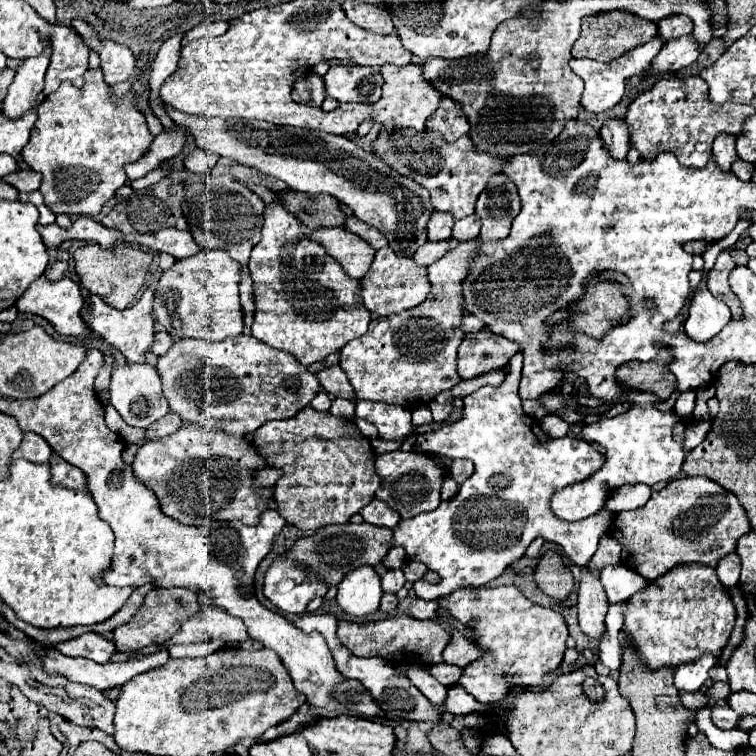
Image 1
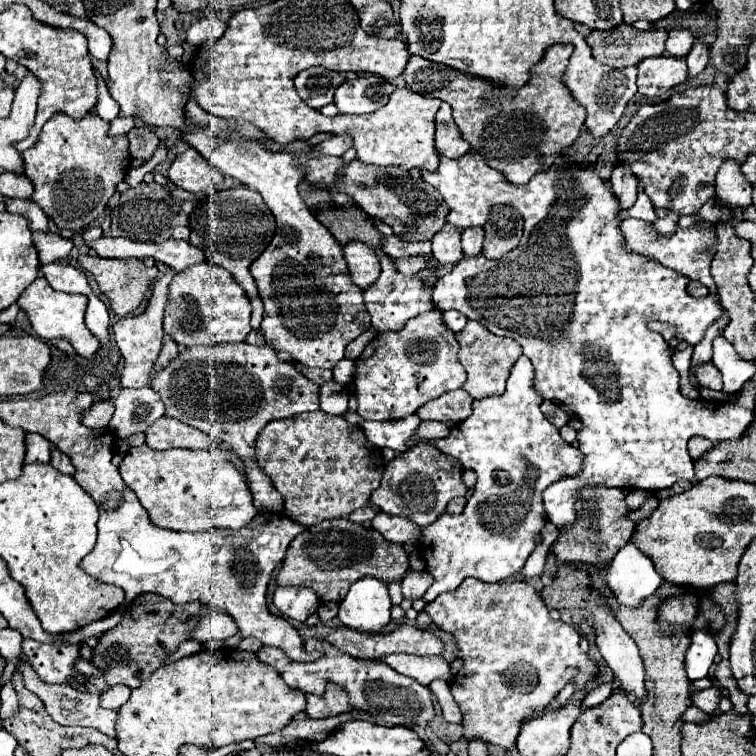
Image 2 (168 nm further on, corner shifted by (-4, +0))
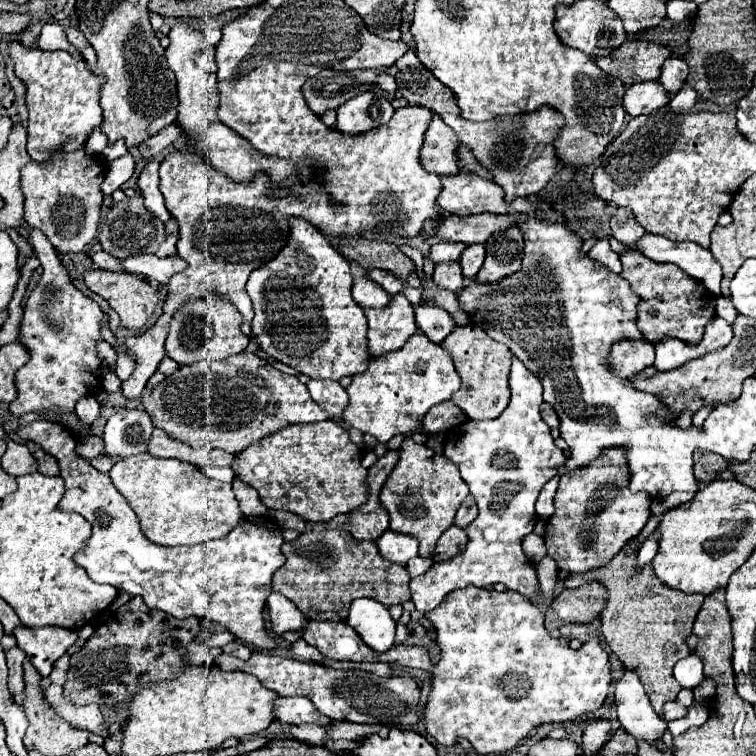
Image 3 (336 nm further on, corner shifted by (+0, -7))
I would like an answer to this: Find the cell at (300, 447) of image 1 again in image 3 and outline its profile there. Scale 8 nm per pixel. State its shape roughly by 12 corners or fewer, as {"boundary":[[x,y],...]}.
{"boundary":[[332,420],[240,452],[274,510],[326,522],[368,500],[362,450]]}

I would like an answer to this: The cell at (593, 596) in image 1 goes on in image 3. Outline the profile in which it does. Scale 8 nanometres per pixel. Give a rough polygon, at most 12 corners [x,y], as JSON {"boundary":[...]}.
{"boundary":[[638,674],[614,680],[618,720],[636,740],[654,744],[666,720],[650,706]]}

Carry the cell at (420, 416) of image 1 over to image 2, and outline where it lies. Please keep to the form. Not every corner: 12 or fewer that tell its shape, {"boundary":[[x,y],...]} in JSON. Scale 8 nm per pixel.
{"boundary":[[464,389],[448,391],[416,411],[420,421],[460,423],[472,413]]}

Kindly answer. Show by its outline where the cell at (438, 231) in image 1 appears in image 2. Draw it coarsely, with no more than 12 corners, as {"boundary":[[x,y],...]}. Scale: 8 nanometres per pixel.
{"boundary":[[450,225],[432,237],[436,263],[456,265],[464,257],[460,231]]}

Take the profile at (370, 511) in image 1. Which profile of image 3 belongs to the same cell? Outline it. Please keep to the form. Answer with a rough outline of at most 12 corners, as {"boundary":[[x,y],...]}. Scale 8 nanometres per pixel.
{"boundary":[[388,530],[376,540],[382,558],[402,564],[418,556],[418,540]]}

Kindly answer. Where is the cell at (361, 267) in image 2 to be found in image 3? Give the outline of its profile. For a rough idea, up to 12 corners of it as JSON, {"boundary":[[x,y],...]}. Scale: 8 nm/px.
{"boundary":[[368,274],[354,276],[352,296],[362,308],[388,304],[390,294]]}

